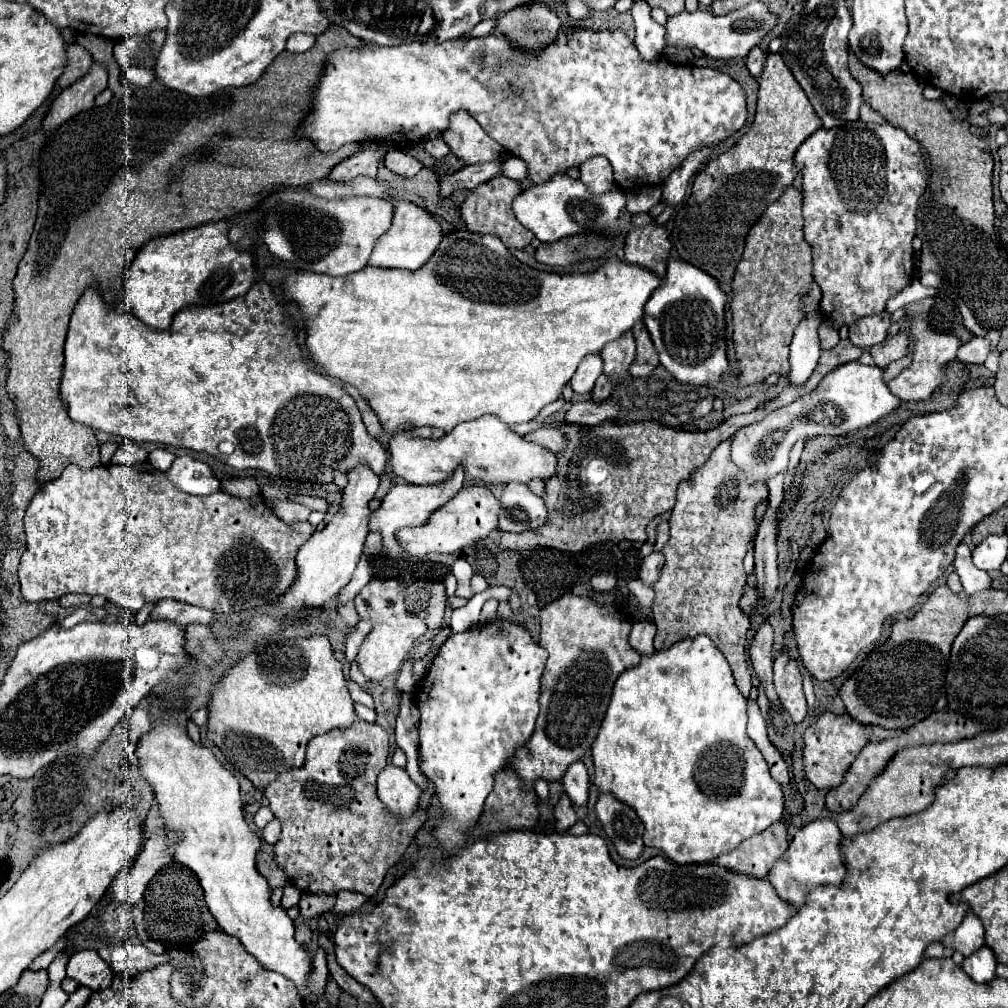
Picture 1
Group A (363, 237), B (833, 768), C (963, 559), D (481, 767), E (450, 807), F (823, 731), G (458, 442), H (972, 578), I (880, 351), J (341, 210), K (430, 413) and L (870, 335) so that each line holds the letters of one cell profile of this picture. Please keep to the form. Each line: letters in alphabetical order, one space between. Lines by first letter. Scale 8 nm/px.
A J
B F
C H
D E
G
I
K
L

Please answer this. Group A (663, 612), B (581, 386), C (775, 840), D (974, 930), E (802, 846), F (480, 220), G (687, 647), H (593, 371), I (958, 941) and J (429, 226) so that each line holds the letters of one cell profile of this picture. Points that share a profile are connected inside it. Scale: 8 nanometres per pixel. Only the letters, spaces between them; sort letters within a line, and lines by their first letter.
A
B H
C
D I
E
F
G
J

